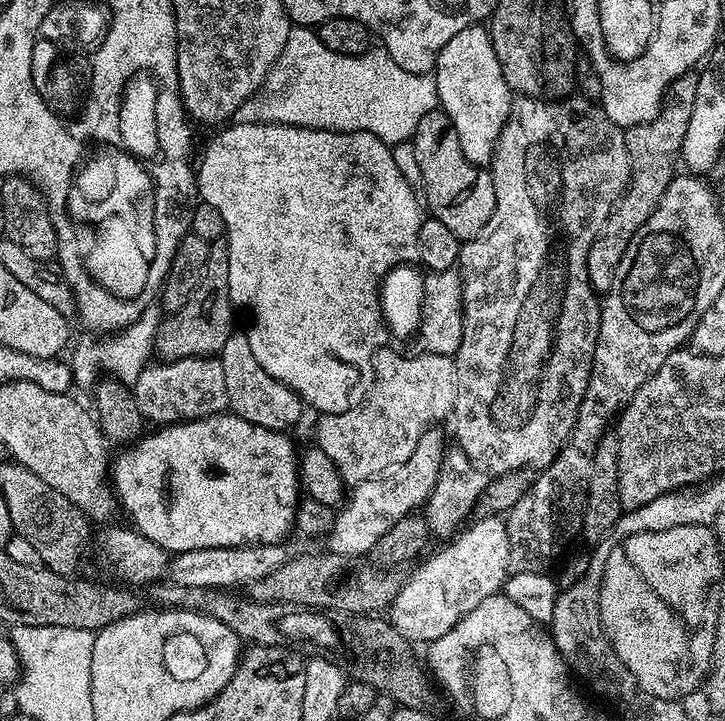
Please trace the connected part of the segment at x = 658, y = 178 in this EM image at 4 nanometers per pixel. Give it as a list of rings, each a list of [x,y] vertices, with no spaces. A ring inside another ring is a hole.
[[[689,70],[677,78],[660,105],[660,112],[650,122],[642,122],[638,126],[624,132],[624,141],[628,151],[628,161],[632,167],[632,176],[623,196],[616,201],[616,207],[608,215],[604,229],[588,251],[588,281],[603,294],[610,290],[614,282],[614,274],[618,270],[618,262],[622,254],[630,246],[630,238],[654,214],[662,194],[666,194],[666,186],[670,186],[674,175],[672,167],[677,166],[681,159],[681,148],[690,123],[691,110],[694,106],[695,88],[698,86],[699,75]]]

